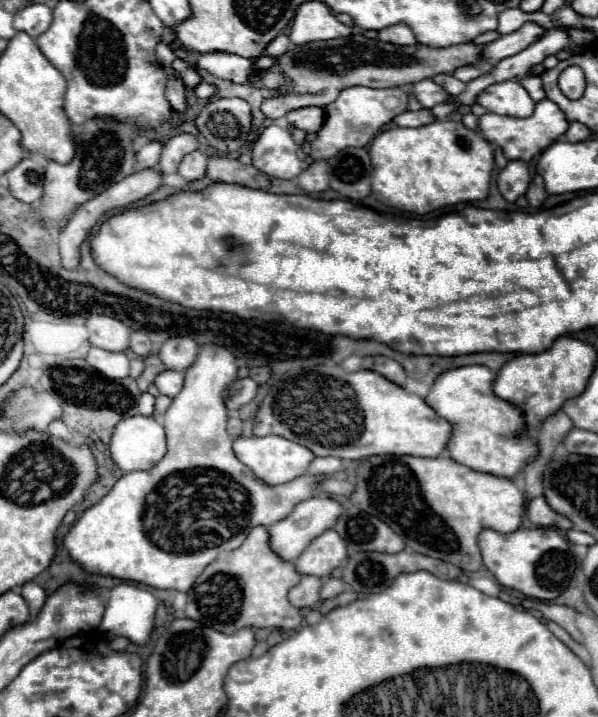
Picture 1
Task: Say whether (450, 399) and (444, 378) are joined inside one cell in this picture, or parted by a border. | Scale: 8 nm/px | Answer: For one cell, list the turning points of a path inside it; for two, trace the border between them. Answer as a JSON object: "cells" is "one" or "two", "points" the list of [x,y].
{"cells":"one","points":[[445,399]]}

